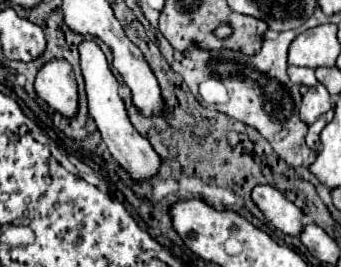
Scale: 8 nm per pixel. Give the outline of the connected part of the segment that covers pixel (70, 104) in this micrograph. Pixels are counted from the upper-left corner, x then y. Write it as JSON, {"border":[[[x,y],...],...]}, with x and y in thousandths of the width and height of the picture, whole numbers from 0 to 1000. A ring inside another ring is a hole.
{"border":[[[161,217],[132,232],[103,292],[109,360],[185,434],[226,427],[226,307],[196,225]]]}

